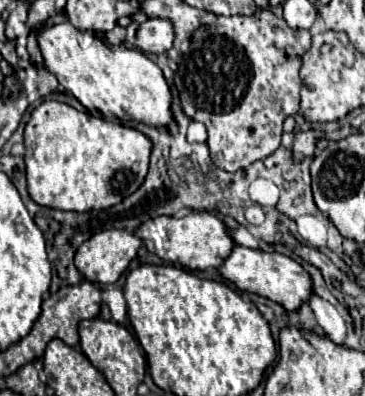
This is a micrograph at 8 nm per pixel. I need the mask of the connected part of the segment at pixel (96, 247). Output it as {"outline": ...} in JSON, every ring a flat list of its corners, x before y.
{"outline":[[108,229,92,235,78,249,74,263,92,283,116,283,138,255,142,241,124,229]]}

